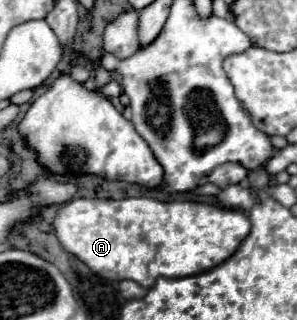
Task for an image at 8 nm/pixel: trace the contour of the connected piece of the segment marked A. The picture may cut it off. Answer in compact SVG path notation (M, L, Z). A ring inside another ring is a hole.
M77 197L63 203L53 219L53 231L65 251L79 257L93 273L103 279L137 281L149 289L157 277L189 277L223 263L237 251L241 241L249 235L249 219L239 209L217 207L201 201L159 201L153 197L125 197L125 199L87 199Z

